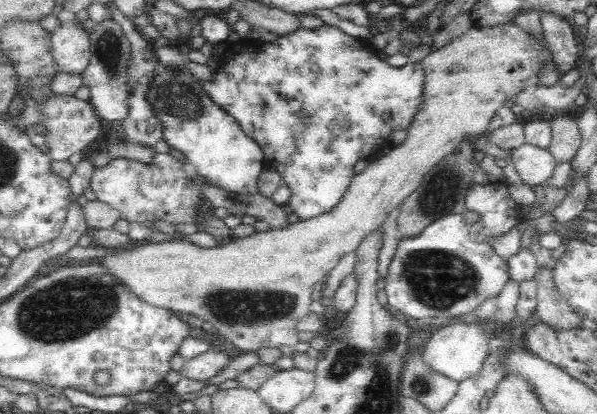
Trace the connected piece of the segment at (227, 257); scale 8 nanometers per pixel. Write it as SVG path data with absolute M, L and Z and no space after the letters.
M504 22L496 26L472 26L456 40L433 50L419 63L424 69L422 102L405 129L406 139L401 144L392 145L388 154L374 160L365 170L355 175L340 202L330 212L310 220L292 223L284 228L256 232L252 236L237 238L219 247L205 248L188 240L172 239L159 243L134 243L132 248L118 248L111 253L80 262L60 254L44 260L44 270L39 269L36 277L40 273L48 274L68 266L100 265L106 269L108 275L112 275L150 306L201 318L213 335L230 340L235 350L258 352L262 348L296 348L299 344L296 323L310 311L310 294L322 284L324 277L336 266L339 258L348 252L354 253L362 238L366 238L372 230L383 224L394 208L398 208L414 190L422 186L426 173L447 156L460 153L460 144L466 138L477 139L483 135L496 111L504 106L506 100L514 98L530 86L542 87L539 74L546 67L554 69L560 77L564 75L564 72L559 72L555 66L552 51L545 42L543 32L542 38L539 38L530 30L520 28L515 22Z

